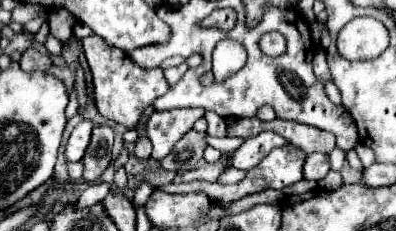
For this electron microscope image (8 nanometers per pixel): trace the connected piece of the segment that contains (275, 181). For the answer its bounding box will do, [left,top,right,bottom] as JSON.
[159,144,306,203]

